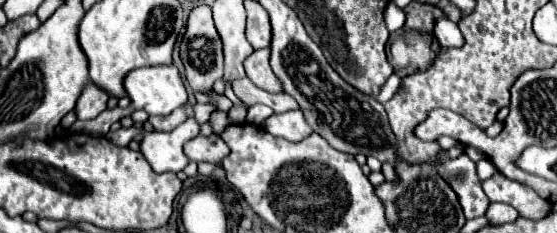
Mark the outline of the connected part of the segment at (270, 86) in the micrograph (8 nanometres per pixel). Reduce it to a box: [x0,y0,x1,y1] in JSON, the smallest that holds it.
[245,48,281,94]

